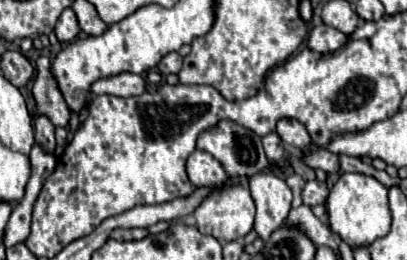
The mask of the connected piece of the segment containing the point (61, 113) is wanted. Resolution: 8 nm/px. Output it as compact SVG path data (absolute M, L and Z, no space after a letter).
M40 56L36 60L36 80L32 88L36 106L34 106L34 118L46 116L54 126L68 126L70 112L66 108L66 102L56 86L56 80L50 76L50 58Z

